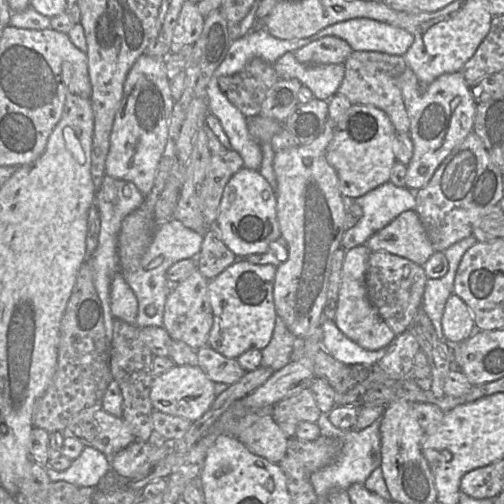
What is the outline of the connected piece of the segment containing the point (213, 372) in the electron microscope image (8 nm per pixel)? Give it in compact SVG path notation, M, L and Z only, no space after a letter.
M209 345L197 350L197 357L198 366L215 384L225 384L228 387L239 381L246 373L237 359L227 358Z

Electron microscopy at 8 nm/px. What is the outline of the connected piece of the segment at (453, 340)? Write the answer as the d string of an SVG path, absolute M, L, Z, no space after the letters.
M454 293L446 301L441 324L444 337L451 345L462 343L476 331L471 310Z

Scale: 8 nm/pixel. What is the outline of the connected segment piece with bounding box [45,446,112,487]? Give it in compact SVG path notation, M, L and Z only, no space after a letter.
M85 446L68 469L56 471L46 465L45 471L51 482L65 481L77 487L96 487L112 471L110 458L95 448Z

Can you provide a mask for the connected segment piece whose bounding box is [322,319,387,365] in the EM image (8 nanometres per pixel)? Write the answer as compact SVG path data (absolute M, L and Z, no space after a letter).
M323 319L323 348L336 360L345 365L376 365L387 348L369 351L346 337L334 320Z

